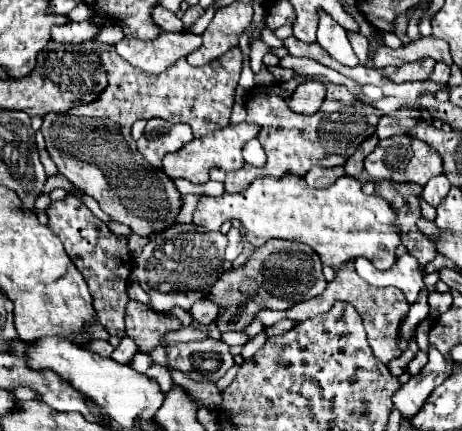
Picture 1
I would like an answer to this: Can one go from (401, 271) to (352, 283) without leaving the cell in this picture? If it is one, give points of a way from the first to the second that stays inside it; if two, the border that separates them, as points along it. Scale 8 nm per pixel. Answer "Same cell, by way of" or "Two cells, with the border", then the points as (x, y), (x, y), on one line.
Two cells, with the border (354, 262), (355, 271), (366, 282), (368, 282), (368, 284), (371, 284), (372, 286), (378, 288), (393, 286), (397, 289), (402, 290), (409, 305)

